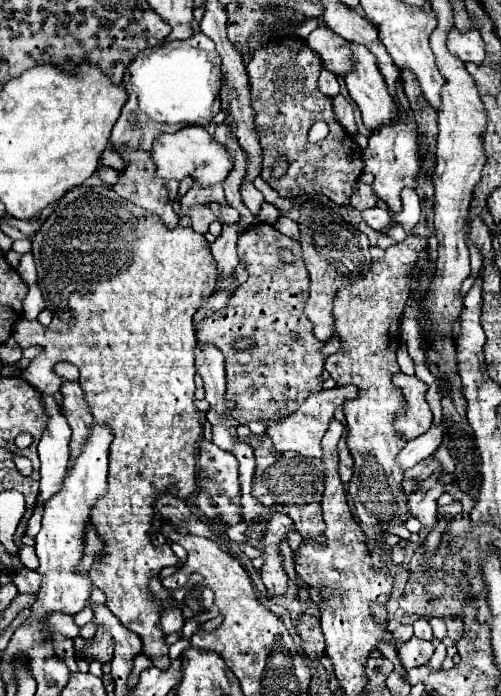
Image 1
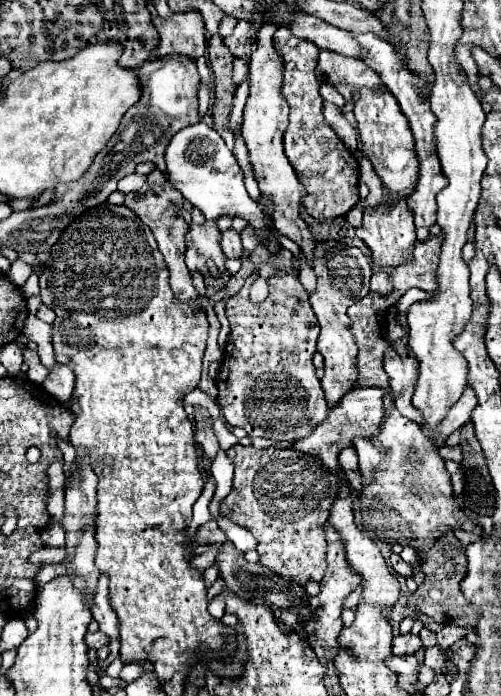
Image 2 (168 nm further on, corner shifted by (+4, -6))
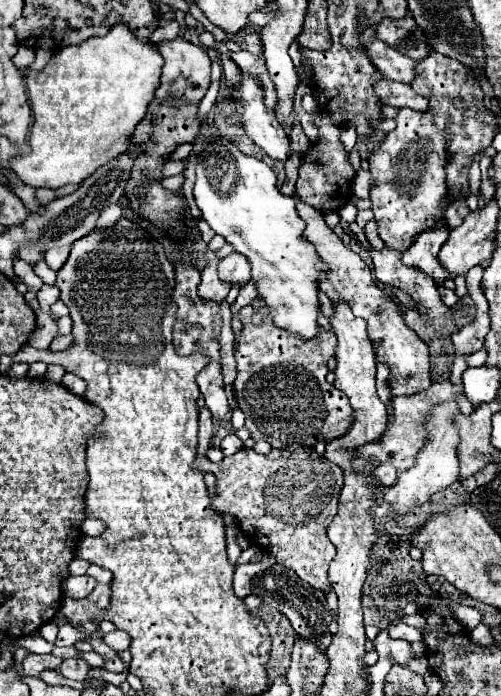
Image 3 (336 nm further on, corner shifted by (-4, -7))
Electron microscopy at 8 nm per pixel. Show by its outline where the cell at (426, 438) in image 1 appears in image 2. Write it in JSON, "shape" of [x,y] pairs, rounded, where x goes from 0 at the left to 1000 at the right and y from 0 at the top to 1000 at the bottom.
{"shape":[[[932,553],[928,562],[924,562],[924,568],[916,570],[916,576],[896,588],[892,599],[876,611],[876,625],[880,628],[896,628],[908,616],[924,614],[940,602],[944,585],[952,585],[952,565]]]}

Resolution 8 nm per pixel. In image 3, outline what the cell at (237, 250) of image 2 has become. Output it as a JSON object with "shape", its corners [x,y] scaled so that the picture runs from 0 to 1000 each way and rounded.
{"shape":[[[461,362],[453,371],[437,379],[437,397],[441,402],[457,402],[461,408],[489,408],[501,402],[501,379],[497,371],[489,371],[477,362]]]}

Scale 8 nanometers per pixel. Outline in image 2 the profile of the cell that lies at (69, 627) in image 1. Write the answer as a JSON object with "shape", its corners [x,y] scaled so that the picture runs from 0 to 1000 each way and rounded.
{"shape":[[[194,907],[194,909],[174,909],[170,912],[170,924],[178,927],[178,930],[186,930],[186,932],[198,932],[198,930],[210,930],[210,927],[218,927],[218,915],[210,912],[210,909],[202,909],[202,907]]]}

